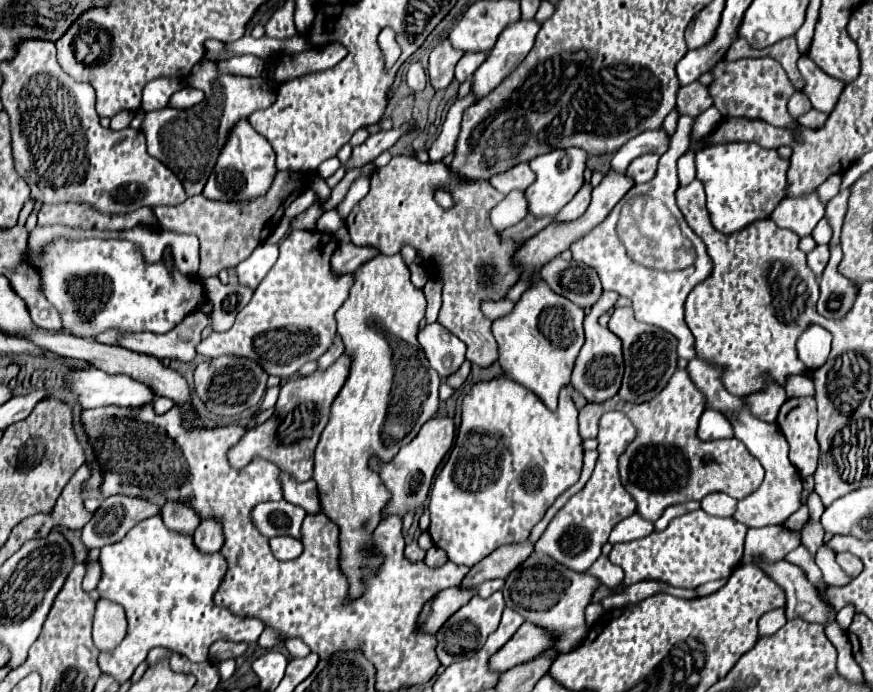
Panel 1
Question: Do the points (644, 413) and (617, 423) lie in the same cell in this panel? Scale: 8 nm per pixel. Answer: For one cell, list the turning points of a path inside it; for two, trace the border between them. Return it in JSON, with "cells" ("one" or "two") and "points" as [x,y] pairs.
{"cells":"two","points":[[597,438],[599,420],[608,411],[618,410],[624,412],[636,428],[636,438],[628,445],[625,453],[618,461],[620,478]]}

